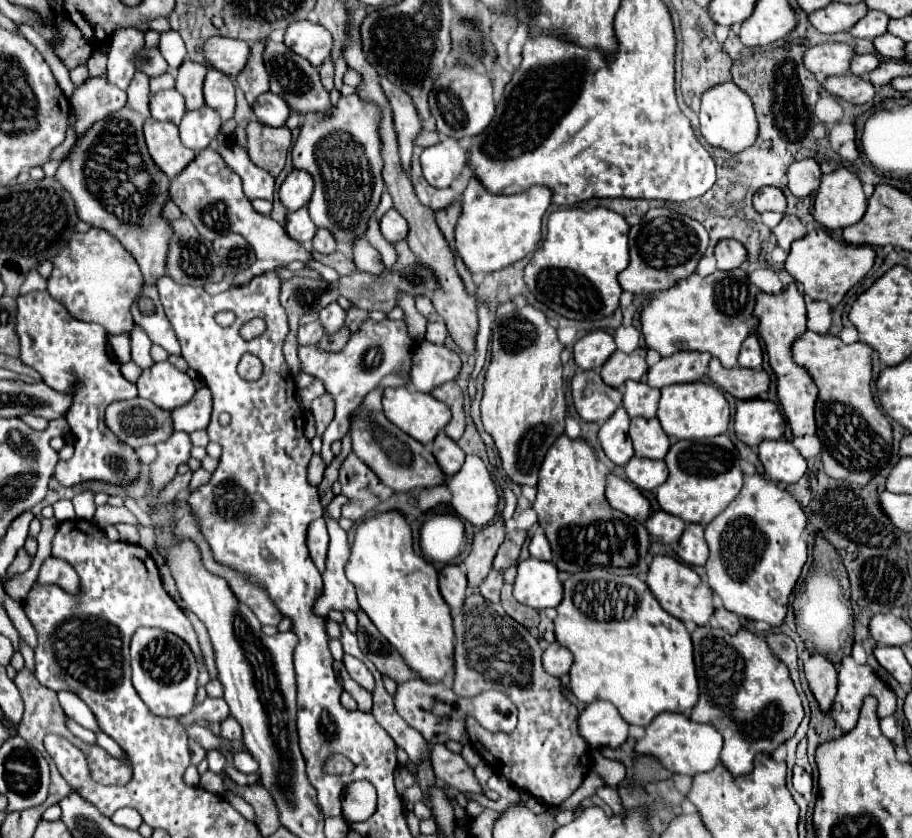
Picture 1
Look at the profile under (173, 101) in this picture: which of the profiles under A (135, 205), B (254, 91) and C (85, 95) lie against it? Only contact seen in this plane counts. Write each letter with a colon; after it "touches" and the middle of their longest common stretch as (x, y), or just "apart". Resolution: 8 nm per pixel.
A: touches (148, 106)
B: apart
C: apart

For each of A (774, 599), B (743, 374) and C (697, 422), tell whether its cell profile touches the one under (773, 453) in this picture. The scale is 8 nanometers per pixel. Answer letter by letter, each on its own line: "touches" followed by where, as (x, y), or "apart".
A: touches (771, 480)
B: apart
C: apart

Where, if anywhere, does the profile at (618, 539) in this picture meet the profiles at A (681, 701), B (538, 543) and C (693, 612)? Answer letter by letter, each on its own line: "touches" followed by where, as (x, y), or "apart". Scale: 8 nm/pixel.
A: touches (608, 571)
B: touches (550, 548)
C: touches (647, 568)

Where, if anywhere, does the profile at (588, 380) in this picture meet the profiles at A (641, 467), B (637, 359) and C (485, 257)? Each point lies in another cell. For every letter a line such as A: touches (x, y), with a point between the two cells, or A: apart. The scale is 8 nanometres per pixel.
A: apart
B: touches (606, 383)
C: apart

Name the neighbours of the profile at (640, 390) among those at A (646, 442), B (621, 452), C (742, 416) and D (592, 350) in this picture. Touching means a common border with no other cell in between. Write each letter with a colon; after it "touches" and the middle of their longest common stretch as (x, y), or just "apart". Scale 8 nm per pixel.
A: touches (644, 417)
B: touches (626, 412)
C: apart
D: apart

